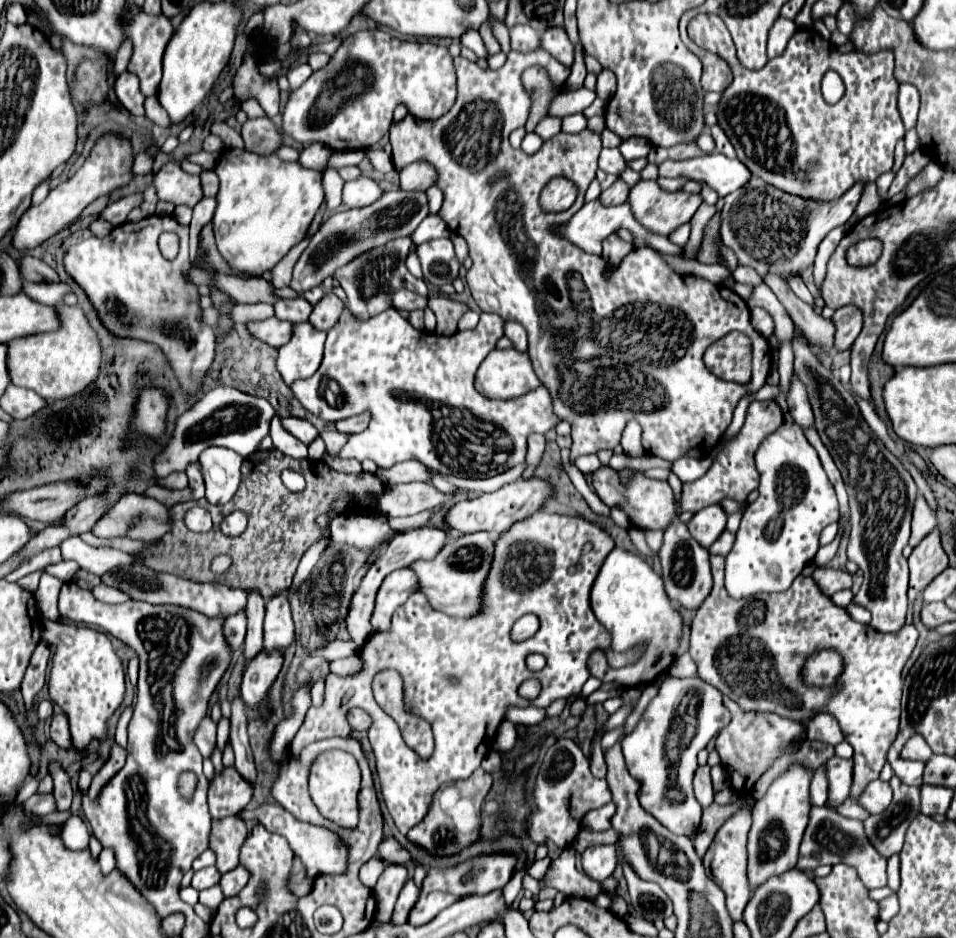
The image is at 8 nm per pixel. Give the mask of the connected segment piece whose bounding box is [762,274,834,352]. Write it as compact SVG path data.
M764 274L764 284L776 294L776 298L784 304L788 314L792 316L794 324L806 332L806 336L812 340L812 344L822 346L824 352L830 352L834 348L834 324L820 314L812 310L808 302L802 302L780 278L778 274Z

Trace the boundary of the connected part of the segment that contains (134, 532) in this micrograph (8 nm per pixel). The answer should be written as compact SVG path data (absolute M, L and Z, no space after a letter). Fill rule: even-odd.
M124 494L90 532L98 538L134 538L150 542L166 534L166 530L170 530L170 526L166 526L166 506L140 494Z

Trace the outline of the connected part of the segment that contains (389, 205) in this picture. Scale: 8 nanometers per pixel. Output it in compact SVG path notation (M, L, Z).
M404 190L386 192L378 202L364 206L364 208L336 212L320 226L320 230L312 236L308 248L298 258L298 262L294 266L290 288L296 290L298 294L304 294L306 290L320 286L324 278L332 276L336 268L344 266L358 254L372 250L374 246L382 246L394 238L410 236L426 216L428 216L426 194L424 192L404 192Z

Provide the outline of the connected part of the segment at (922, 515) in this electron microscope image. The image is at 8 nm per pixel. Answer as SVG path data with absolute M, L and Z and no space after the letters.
M918 496L918 502L914 506L914 516L912 516L912 536L910 536L910 546L918 546L932 530L936 528L936 516L930 510L928 502L924 496Z

